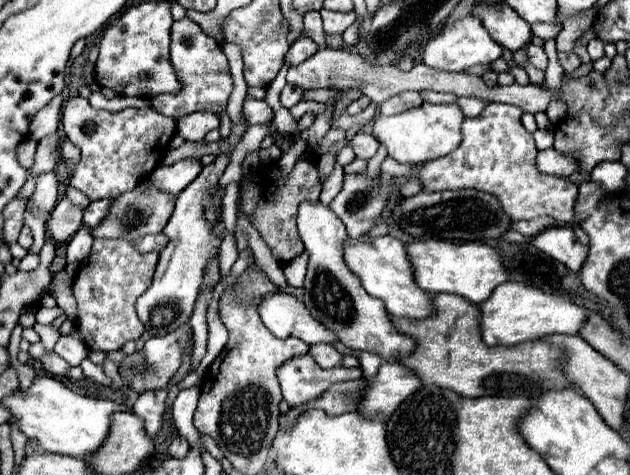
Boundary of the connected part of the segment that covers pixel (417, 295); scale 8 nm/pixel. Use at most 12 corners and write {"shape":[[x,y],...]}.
{"shape":[[348,238],[344,262],[388,314],[426,318],[404,244]]}

